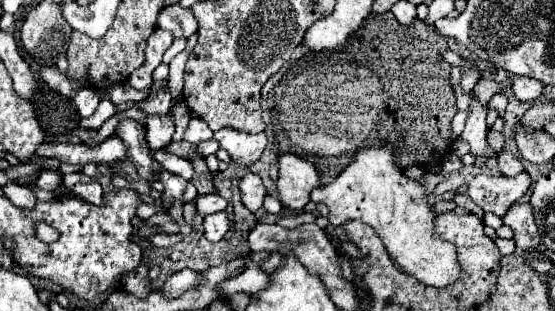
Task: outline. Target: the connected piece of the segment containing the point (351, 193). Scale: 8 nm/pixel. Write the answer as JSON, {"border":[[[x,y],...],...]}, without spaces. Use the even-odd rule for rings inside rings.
{"border":[[[372,147],[372,149],[358,151],[356,159],[332,183],[328,183],[324,187],[316,187],[312,191],[312,201],[314,203],[324,203],[330,209],[328,221],[332,225],[342,225],[344,221],[350,221],[350,219],[356,219],[356,221],[362,221],[362,223],[370,225],[378,233],[378,237],[382,239],[390,259],[398,265],[398,269],[402,273],[406,273],[408,277],[414,277],[418,283],[424,283],[424,285],[430,285],[430,287],[446,287],[448,283],[452,283],[460,277],[460,267],[456,263],[454,245],[450,245],[448,241],[438,239],[432,233],[432,223],[434,223],[436,215],[430,211],[428,191],[422,187],[420,181],[408,179],[394,165],[394,157],[392,157],[390,147]]]}

